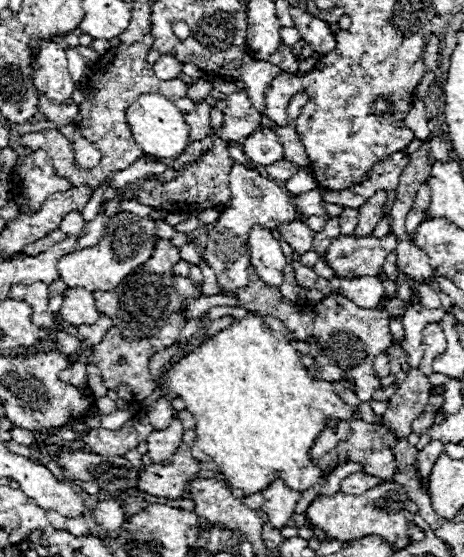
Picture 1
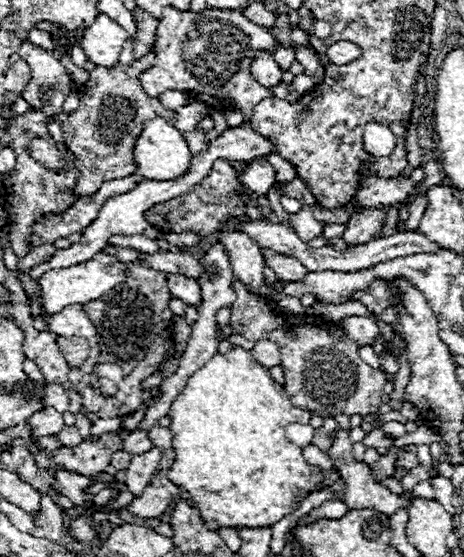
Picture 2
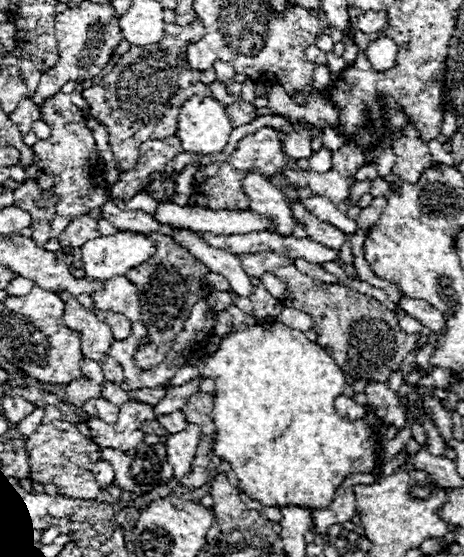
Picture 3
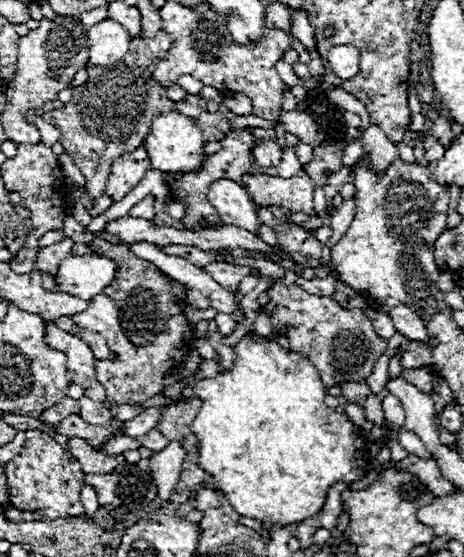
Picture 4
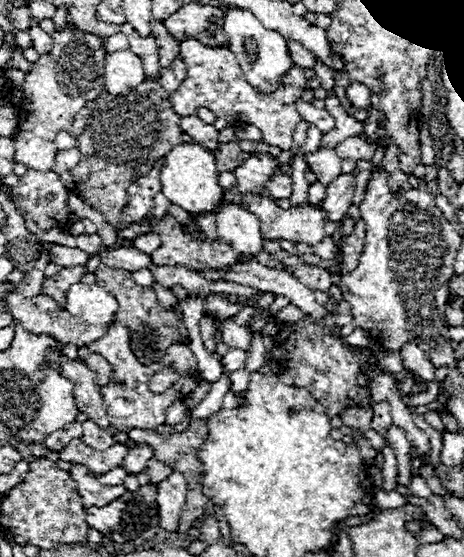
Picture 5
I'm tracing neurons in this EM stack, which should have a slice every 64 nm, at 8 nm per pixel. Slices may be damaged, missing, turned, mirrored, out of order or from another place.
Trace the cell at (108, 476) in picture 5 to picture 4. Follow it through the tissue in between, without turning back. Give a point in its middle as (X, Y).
(120, 445)

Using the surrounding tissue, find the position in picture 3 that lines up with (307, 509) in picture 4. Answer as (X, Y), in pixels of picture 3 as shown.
(321, 501)

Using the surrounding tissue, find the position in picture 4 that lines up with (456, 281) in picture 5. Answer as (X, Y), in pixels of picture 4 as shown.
(447, 244)

